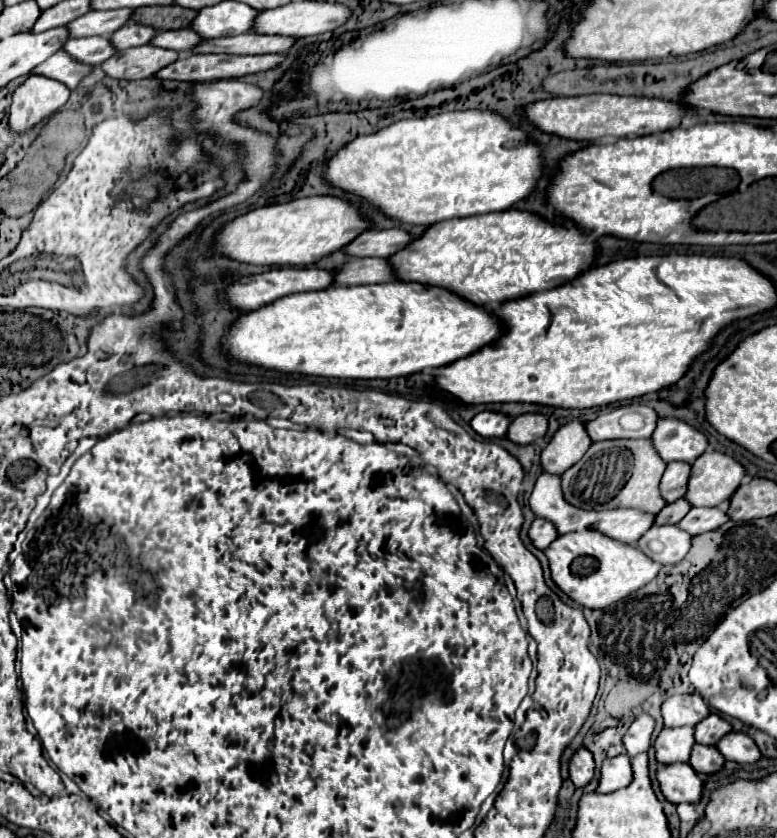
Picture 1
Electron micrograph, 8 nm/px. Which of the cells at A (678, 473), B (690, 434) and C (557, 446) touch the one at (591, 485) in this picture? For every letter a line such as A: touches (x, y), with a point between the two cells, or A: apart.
A: touches (659, 484)
B: touches (656, 452)
C: touches (577, 460)

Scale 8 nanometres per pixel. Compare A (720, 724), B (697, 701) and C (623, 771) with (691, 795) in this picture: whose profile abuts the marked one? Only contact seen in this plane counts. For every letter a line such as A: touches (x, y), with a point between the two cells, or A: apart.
A: apart
B: apart
C: apart

